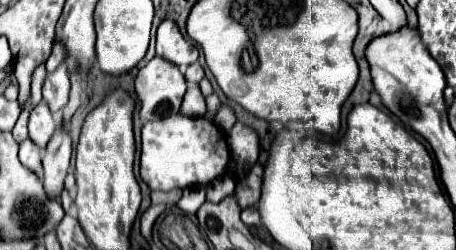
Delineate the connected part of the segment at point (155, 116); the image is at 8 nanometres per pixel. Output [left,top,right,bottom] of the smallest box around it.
[134,57,186,123]

